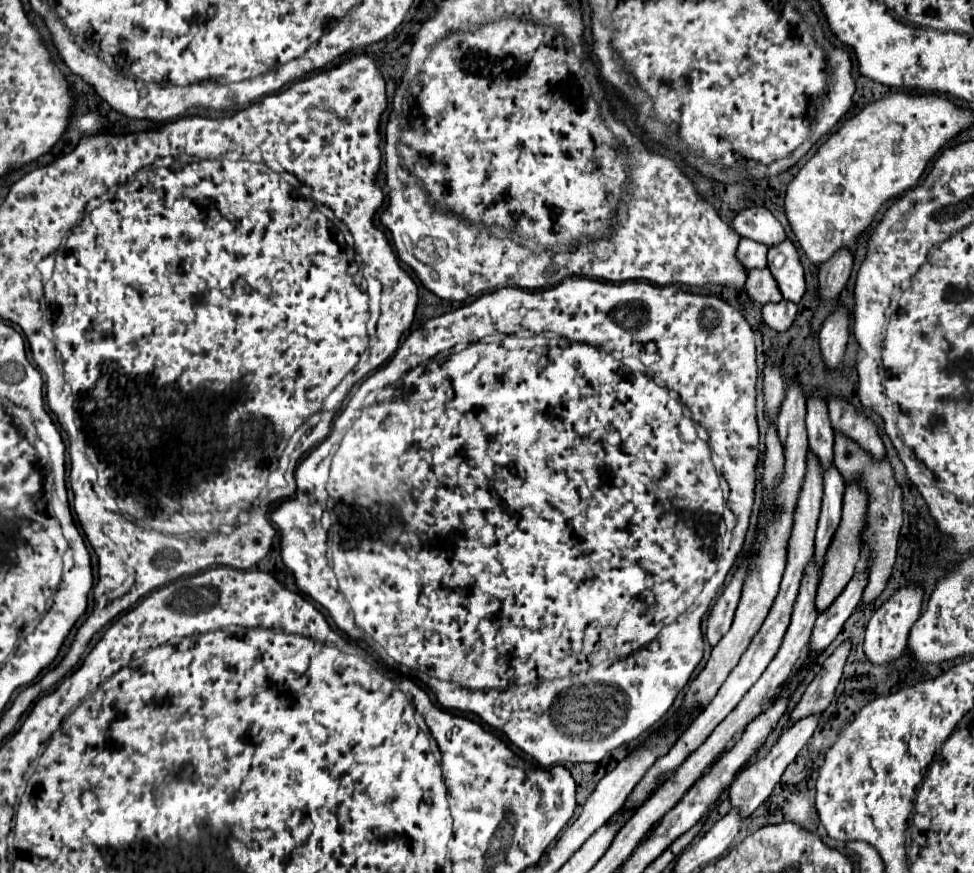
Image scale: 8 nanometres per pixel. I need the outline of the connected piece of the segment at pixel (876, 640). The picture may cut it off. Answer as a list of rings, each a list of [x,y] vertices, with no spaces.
[[[906,584],[902,588],[898,588],[890,600],[886,600],[870,618],[868,626],[866,626],[866,642],[864,642],[864,652],[866,656],[874,662],[874,664],[888,664],[896,658],[900,658],[902,650],[906,648],[908,642],[908,634],[912,624],[918,620],[920,616],[920,608],[922,608],[922,596],[924,590],[920,584]]]

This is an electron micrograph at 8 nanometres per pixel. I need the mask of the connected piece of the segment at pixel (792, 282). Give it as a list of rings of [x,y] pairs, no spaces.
[[[790,240],[768,250],[768,270],[772,272],[784,300],[798,304],[804,296],[804,268],[798,250]]]

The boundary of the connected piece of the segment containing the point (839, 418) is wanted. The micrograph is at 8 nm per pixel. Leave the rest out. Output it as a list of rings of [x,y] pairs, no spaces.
[[[842,398],[828,400],[828,416],[834,432],[844,434],[848,440],[856,442],[864,452],[868,452],[874,460],[884,458],[884,444],[876,432],[876,426],[870,418],[860,414],[850,402]]]

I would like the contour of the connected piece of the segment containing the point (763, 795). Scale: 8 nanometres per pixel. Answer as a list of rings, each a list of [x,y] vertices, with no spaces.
[[[810,716],[808,720],[800,720],[796,726],[792,726],[788,732],[784,732],[780,736],[780,740],[772,746],[772,750],[760,758],[758,762],[754,762],[752,766],[748,766],[730,786],[730,804],[732,808],[736,808],[740,812],[742,818],[748,818],[772,792],[772,788],[776,786],[776,782],[780,780],[780,776],[784,774],[786,766],[798,756],[798,752],[804,748],[804,744],[812,738],[814,730],[816,730],[816,724],[818,724],[818,718],[820,716]]]

